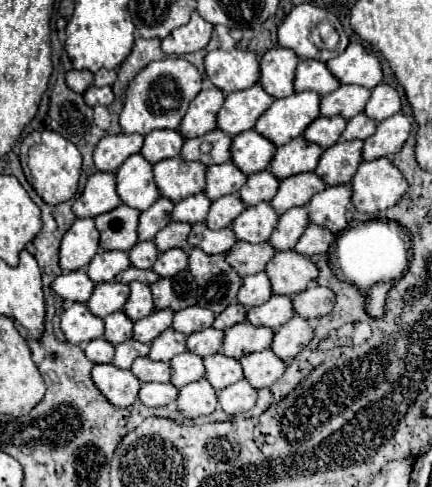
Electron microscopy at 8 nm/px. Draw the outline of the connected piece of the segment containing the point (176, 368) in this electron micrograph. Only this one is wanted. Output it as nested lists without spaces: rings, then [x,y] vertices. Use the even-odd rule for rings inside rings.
[[[183,352],[171,358],[171,384],[181,388],[185,384],[197,382],[205,376],[203,372],[203,358],[195,356],[193,352]]]

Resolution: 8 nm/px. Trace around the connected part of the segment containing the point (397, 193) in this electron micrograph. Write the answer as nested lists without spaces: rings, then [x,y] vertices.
[[[377,158],[361,162],[351,180],[351,204],[357,212],[375,214],[391,208],[407,192],[409,184],[399,176],[399,170],[391,160]]]

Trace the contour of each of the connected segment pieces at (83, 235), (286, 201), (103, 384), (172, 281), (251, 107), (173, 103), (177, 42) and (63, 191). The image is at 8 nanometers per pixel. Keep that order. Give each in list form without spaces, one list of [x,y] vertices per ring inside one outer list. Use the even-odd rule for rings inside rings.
[[[77,218],[65,232],[59,248],[59,266],[65,272],[83,270],[99,250],[99,232],[93,218]]]
[[[315,172],[295,174],[279,182],[279,192],[271,200],[271,206],[277,214],[283,214],[293,206],[305,206],[311,196],[321,190],[325,190],[325,184],[319,180],[319,176],[315,176]]]
[[[95,364],[91,378],[115,408],[129,408],[137,400],[141,382],[129,370],[119,370],[113,364]]]
[[[183,270],[173,278],[159,278],[155,284],[151,284],[155,310],[171,308],[173,312],[179,312],[183,308],[189,308],[195,304],[197,288],[195,280],[191,280],[191,272]]]
[[[259,84],[231,92],[225,96],[225,104],[217,112],[217,128],[229,136],[237,136],[245,130],[251,130],[257,118],[273,104],[273,96],[267,96]]]
[[[165,58],[159,62],[151,62],[133,78],[133,82],[127,88],[125,106],[119,116],[119,124],[123,132],[125,134],[137,132],[145,136],[157,128],[177,130],[181,118],[189,108],[189,102],[199,94],[201,82],[203,82],[201,74],[185,58]]]
[[[195,10],[191,14],[191,20],[185,24],[185,26],[179,26],[175,28],[167,38],[161,40],[161,50],[165,54],[175,54],[175,56],[181,56],[181,54],[189,54],[189,52],[197,52],[201,48],[207,46],[209,38],[213,34],[213,24],[205,22],[199,12]]]
[[[33,130],[21,144],[19,160],[25,170],[27,182],[43,200],[47,200],[47,204],[61,204],[63,200],[75,196],[77,180],[81,176],[81,154],[71,140],[53,130]]]

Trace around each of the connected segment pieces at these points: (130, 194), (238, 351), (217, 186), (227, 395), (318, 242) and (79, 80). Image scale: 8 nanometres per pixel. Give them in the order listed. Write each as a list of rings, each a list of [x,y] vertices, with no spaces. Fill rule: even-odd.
[[[141,154],[129,156],[115,172],[117,194],[123,204],[135,210],[147,210],[157,198],[159,190],[153,182],[153,166]]]
[[[245,320],[245,322],[239,322],[239,324],[225,330],[223,354],[239,360],[245,354],[261,352],[261,350],[269,348],[271,340],[273,340],[273,330],[271,328],[253,326],[251,322]]]
[[[225,162],[219,166],[209,166],[207,168],[207,186],[205,186],[205,196],[213,202],[225,194],[237,194],[239,188],[247,182],[247,176],[235,168],[233,162]]]
[[[239,380],[217,392],[217,402],[229,416],[251,410],[255,406],[255,400],[257,400],[257,390],[251,388],[247,380]]]
[[[309,224],[293,250],[299,252],[301,256],[315,256],[319,252],[327,252],[333,240],[335,240],[333,232],[327,232],[325,228],[315,228],[315,224]]]
[[[71,70],[67,72],[67,86],[79,94],[83,94],[93,84],[93,72],[89,70]]]

